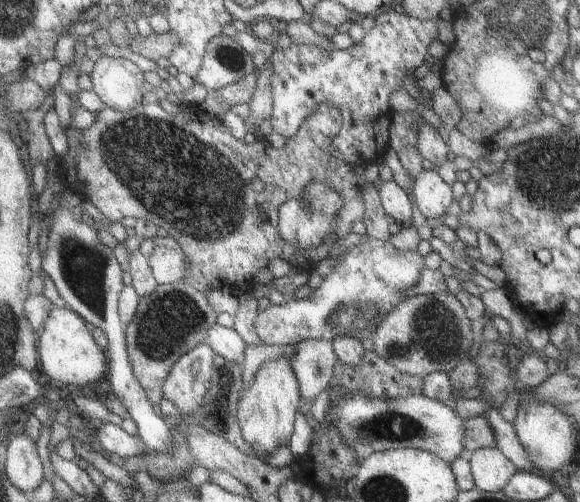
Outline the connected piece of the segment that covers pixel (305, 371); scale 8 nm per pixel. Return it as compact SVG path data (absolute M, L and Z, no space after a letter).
M308 337L298 341L293 347L295 350L289 360L300 383L300 391L304 395L304 405L300 411L306 416L310 415L316 397L332 383L334 365L338 363L338 357L332 340L325 338Z

